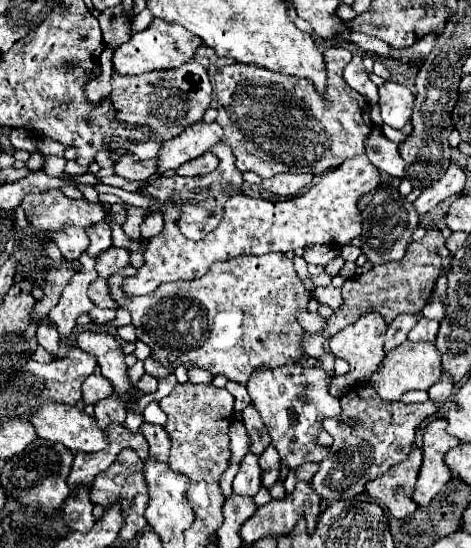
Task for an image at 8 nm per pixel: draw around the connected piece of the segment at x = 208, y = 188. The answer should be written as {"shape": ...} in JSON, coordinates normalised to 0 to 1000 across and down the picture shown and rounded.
{"shape":[[[469,257],[448,268],[448,276],[465,286],[465,305],[435,319],[435,323],[380,323],[380,319],[367,319],[367,323],[338,323],[329,327],[321,338],[308,341],[308,356],[325,356],[338,370],[338,385],[346,385],[346,374],[350,374],[350,363],[367,363],[380,381],[384,381],[384,400],[380,400],[380,418],[384,425],[397,432],[397,436],[410,436],[410,440],[423,440],[431,436],[439,425],[448,425],[465,403],[469,403],[469,392],[473,392],[473,359],[486,359],[495,352],[507,352],[512,345],[512,312],[499,305],[499,286],[490,279],[478,279],[473,276],[473,265]]]}

